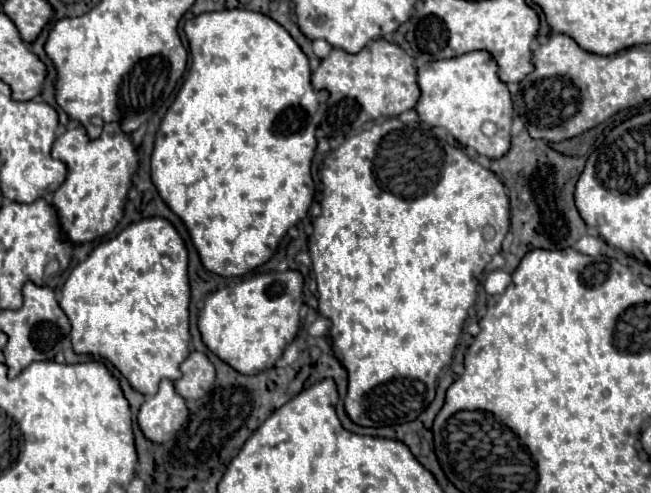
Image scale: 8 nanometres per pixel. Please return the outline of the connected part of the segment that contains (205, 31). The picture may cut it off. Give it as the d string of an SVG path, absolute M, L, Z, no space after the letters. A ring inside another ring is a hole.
M226 9L226 11L212 11L202 13L190 21L184 23L184 33L188 37L190 45L190 65L185 75L184 83L174 99L174 103L168 107L158 133L154 141L152 151L152 165L150 165L150 177L154 187L158 189L164 203L184 221L190 239L200 255L202 265L222 277L240 277L258 265L266 263L274 249L278 247L280 239L288 231L290 225L306 217L306 211L312 203L314 195L314 181L310 175L310 163L316 149L316 127L320 123L320 105L326 101L326 93L314 91L310 85L310 65L308 57L302 53L302 49L296 45L296 41L288 35L288 31L272 21L270 17L246 9Z

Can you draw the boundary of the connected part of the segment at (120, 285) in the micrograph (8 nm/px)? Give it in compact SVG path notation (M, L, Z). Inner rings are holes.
M162 217L132 223L114 239L98 245L88 259L74 267L60 291L60 307L72 325L74 353L110 361L142 395L154 395L162 379L178 381L182 377L180 363L188 357L190 345L188 301L188 251L172 223Z

